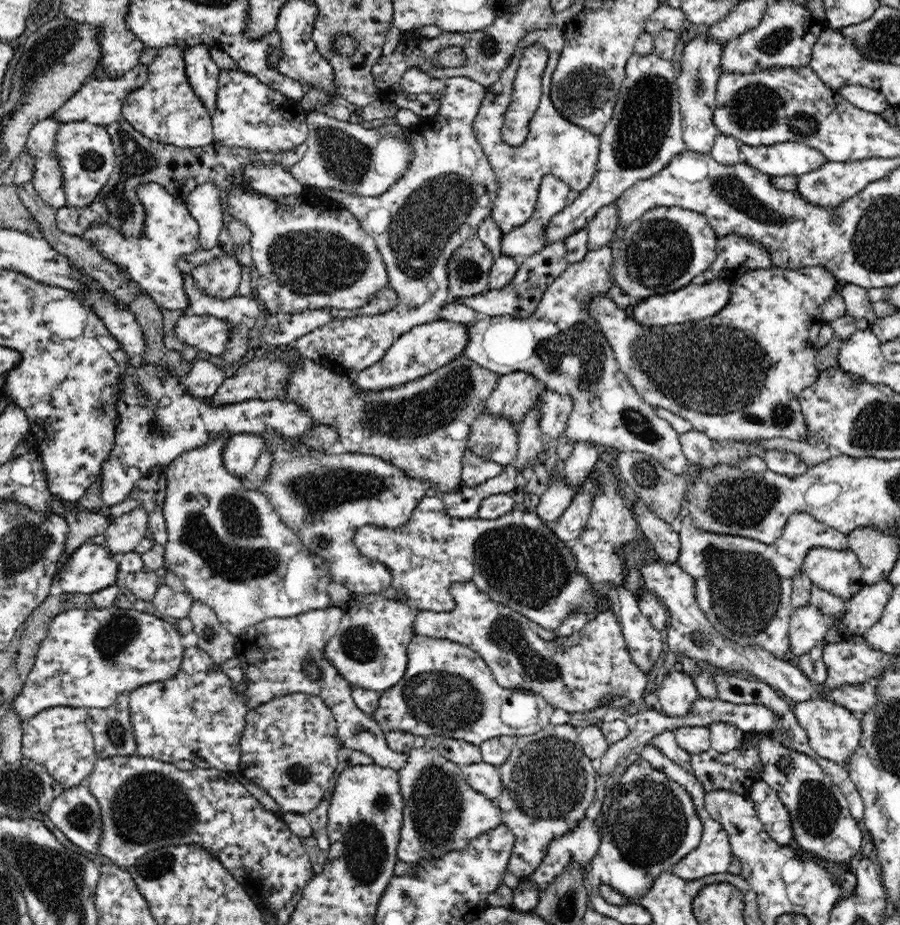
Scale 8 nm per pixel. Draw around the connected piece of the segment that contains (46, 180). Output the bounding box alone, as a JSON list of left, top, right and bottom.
[25,116,67,210]

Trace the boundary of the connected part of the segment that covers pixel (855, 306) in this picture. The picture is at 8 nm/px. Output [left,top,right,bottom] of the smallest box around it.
[841,284,878,329]

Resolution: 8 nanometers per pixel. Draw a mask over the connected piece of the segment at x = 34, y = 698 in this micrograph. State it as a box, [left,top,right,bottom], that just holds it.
[12,605,185,721]

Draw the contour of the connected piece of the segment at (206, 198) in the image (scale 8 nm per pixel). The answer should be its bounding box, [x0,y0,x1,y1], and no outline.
[184,183,226,247]

